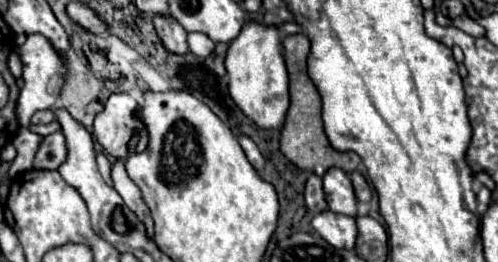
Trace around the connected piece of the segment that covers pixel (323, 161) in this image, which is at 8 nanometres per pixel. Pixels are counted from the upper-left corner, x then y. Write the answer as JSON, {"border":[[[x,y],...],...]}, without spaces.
{"border":[[[289,35],[283,39],[285,49],[285,63],[289,71],[289,93],[291,93],[291,107],[287,111],[285,125],[281,129],[281,153],[295,163],[299,169],[315,171],[317,175],[325,175],[331,167],[339,167],[345,173],[351,173],[359,167],[361,159],[355,153],[339,153],[335,151],[325,133],[323,133],[323,121],[321,121],[321,97],[313,85],[313,81],[307,75],[307,57],[309,57],[309,39],[299,35]]]}

